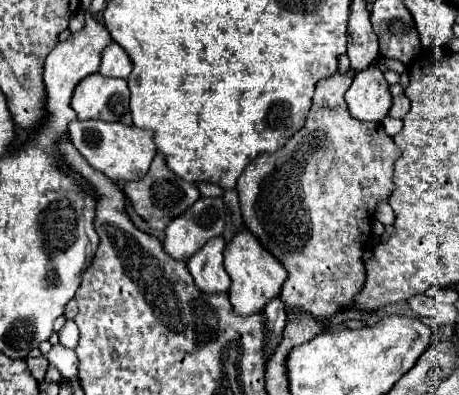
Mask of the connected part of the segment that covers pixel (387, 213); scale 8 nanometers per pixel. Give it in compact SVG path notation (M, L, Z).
M383 200L383 204L377 208L377 214L375 218L383 224L383 226L393 226L393 220L395 220L395 214L393 214L393 208L389 206L387 200Z

